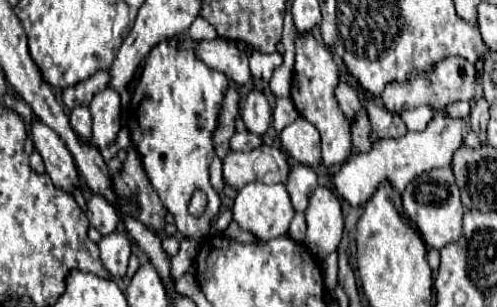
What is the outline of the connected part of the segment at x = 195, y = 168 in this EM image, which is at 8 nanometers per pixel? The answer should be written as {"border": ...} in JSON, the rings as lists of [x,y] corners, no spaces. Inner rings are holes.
{"border":[[[162,41],[154,47],[154,51],[150,51],[148,63],[146,63],[142,77],[140,77],[140,83],[138,83],[138,89],[134,91],[132,101],[130,101],[130,121],[128,121],[130,127],[128,129],[130,129],[132,145],[140,155],[142,167],[144,167],[152,187],[160,195],[164,207],[176,217],[178,231],[184,237],[190,237],[196,241],[204,241],[208,237],[210,221],[218,215],[218,211],[222,207],[220,195],[210,185],[208,167],[214,159],[212,133],[218,127],[222,99],[224,99],[224,91],[228,89],[228,85],[230,85],[230,81],[226,79],[224,73],[212,71],[210,67],[204,67],[204,63],[200,63],[192,55],[192,51],[188,51],[188,47],[184,47],[184,51],[176,51],[176,47],[172,47],[172,43]],[[196,189],[202,189],[206,193],[208,205],[200,217],[190,217],[188,203],[190,203],[190,197]]]}

